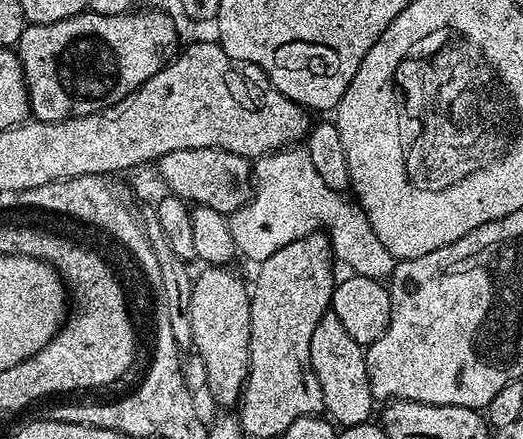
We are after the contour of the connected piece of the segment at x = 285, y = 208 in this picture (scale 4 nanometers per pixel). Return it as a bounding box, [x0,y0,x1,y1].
[229,146,395,281]

